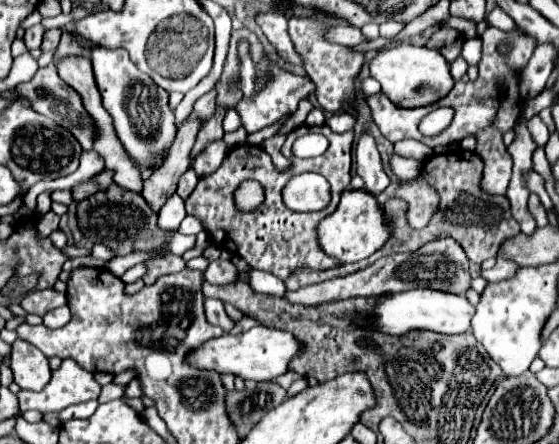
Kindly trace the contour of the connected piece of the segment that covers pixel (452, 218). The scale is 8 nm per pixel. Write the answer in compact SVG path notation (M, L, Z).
M457 150L457 152L449 152L449 154L437 154L437 156L433 154L431 158L427 158L423 162L421 174L417 178L425 178L429 184L433 184L437 188L437 192L441 196L441 206L423 230L397 230L393 234L393 238L387 242L387 246L383 246L377 254L373 254L361 262L343 264L343 266L333 268L333 270L297 268L285 282L287 290L297 290L297 288L307 286L307 284L317 284L317 282L323 282L323 280L329 280L335 276L353 274L361 268L367 268L375 260L379 260L379 256L389 256L395 252L415 252L423 244L437 240L437 238L443 238L443 236L451 236L453 240L457 240L461 244L461 248L465 250L467 258L475 264L481 264L487 258L495 258L501 244L507 238L513 238L519 234L519 226L517 226L517 220L513 220L513 216L511 216L511 202L507 196L481 194L481 188L479 188L481 174L483 174L483 160L475 152Z

